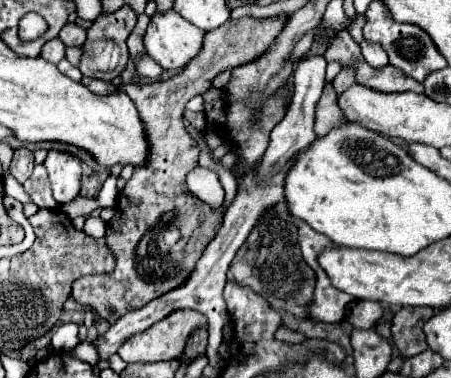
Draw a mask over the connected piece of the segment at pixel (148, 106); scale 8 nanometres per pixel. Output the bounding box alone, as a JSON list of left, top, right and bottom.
[73,16,285,322]

